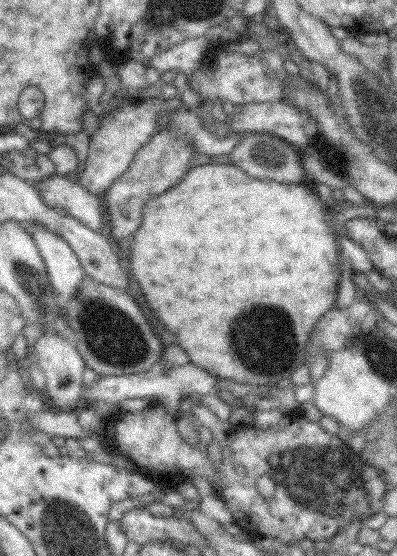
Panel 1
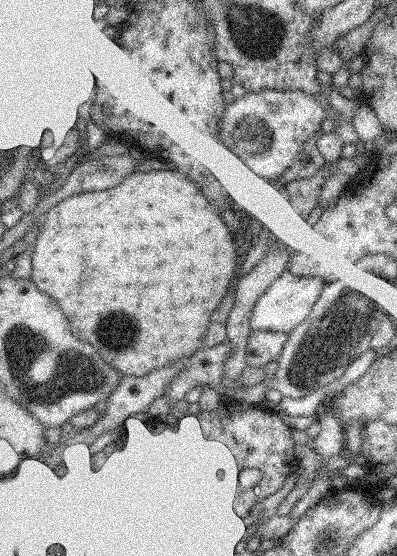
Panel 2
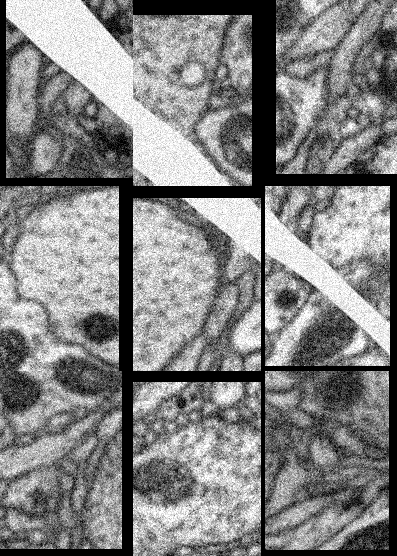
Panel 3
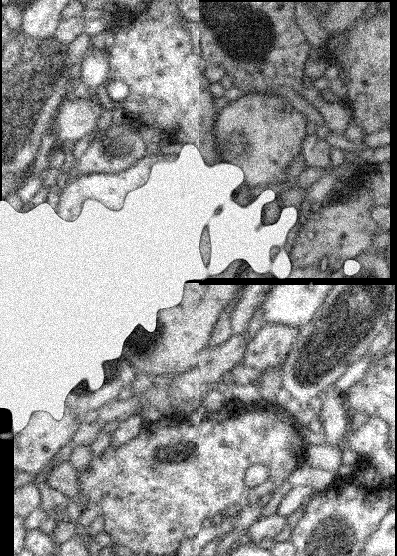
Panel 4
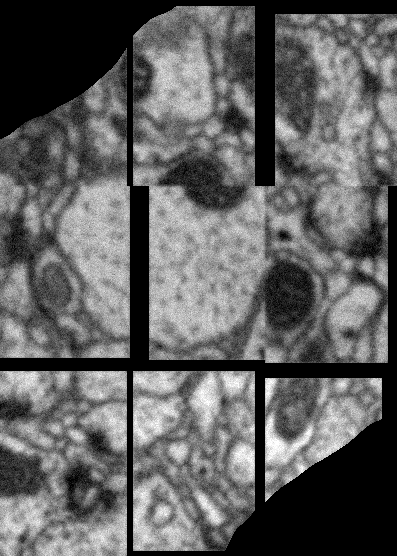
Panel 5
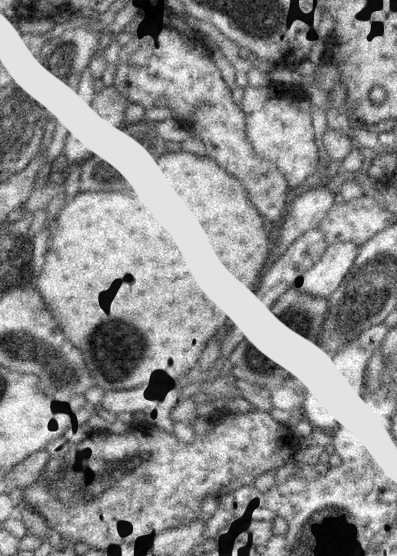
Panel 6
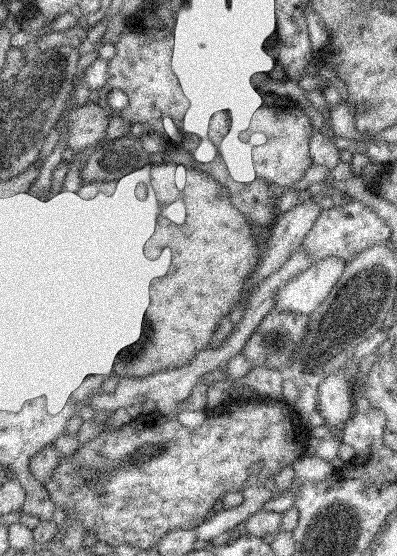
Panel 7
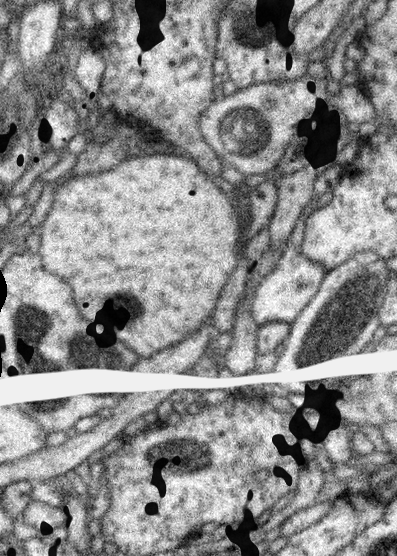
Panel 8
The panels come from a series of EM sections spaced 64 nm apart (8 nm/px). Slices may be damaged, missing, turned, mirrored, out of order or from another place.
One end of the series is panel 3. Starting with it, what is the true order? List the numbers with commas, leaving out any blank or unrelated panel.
3, 8, 2, 4, 7, 6, 5, 1

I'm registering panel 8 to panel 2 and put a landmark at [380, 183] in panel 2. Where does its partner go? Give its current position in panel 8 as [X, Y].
[376, 170]

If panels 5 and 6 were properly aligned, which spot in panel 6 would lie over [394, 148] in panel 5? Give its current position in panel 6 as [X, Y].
[202, 518]

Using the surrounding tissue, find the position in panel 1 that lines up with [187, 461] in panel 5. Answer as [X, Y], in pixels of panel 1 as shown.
[52, 158]

